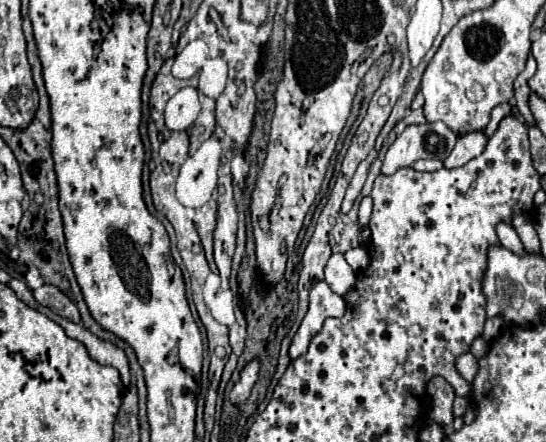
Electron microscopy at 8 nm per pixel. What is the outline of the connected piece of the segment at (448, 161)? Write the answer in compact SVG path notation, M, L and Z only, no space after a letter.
M472 131L468 135L458 137L456 147L452 149L452 153L444 159L444 167L452 169L452 167L462 167L466 165L470 159L478 157L484 149L486 149L488 137L484 131Z

